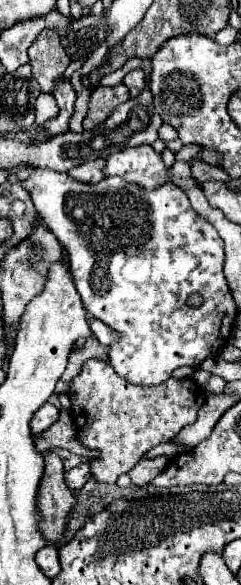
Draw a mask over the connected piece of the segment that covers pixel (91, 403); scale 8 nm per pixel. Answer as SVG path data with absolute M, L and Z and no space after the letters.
M88 359L82 371L72 379L68 397L82 445L100 451L100 457L90 463L92 477L102 483L116 483L118 475L128 473L144 453L154 445L172 441L182 427L196 419L198 409L206 401L206 391L194 379L174 377L156 387L130 385L114 373L110 363Z

